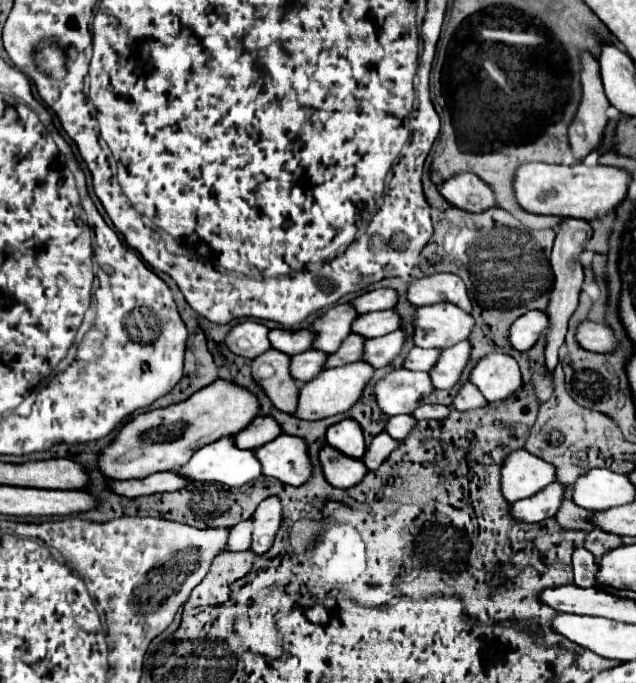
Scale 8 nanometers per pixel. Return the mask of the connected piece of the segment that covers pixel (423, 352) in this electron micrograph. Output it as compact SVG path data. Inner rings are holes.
M414 347L406 355L406 359L404 359L404 369L410 369L410 371L430 371L434 367L434 363L438 361L438 355L440 355L438 349Z

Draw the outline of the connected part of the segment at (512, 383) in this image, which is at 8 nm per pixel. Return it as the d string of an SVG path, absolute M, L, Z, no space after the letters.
M504 353L484 355L470 371L468 381L478 387L488 403L510 397L522 383L518 363Z

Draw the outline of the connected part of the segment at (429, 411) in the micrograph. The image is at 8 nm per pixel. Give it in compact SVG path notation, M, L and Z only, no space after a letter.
M420 405L412 413L412 417L416 417L418 421L420 419L446 419L448 413L450 413L450 409L444 407L444 405Z

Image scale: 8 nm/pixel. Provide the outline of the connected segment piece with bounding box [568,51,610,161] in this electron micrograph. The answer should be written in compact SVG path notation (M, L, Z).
M580 51L580 85L582 85L582 99L580 99L580 105L578 105L578 111L568 127L568 139L570 139L570 147L572 147L572 153L578 161L582 161L590 151L594 151L598 145L600 145L600 139L602 139L602 133L604 133L604 127L608 123L608 117L604 115L606 109L608 109L608 99L604 95L604 87L602 87L602 79L600 79L600 69L598 69L598 61L592 53L588 51Z

